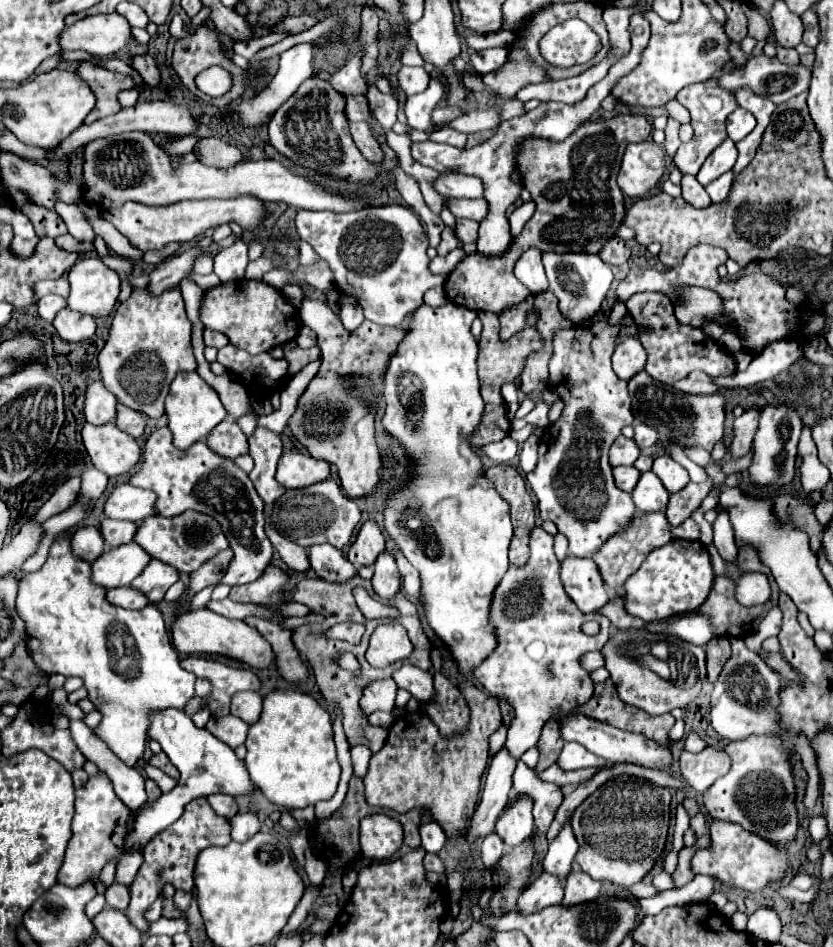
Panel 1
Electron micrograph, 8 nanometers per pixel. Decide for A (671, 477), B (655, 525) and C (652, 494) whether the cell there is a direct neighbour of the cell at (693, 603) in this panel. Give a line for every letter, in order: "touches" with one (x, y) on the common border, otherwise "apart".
A: apart
B: touches (641, 563)
C: apart

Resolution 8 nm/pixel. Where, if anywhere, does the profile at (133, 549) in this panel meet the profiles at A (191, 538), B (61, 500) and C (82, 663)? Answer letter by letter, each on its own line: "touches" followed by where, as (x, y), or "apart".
A: touches (143, 548)
B: apart
C: touches (94, 581)

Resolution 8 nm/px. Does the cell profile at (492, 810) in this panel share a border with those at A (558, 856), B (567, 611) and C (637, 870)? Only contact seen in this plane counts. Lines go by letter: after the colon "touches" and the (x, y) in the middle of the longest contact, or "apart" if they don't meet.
A: apart
B: touches (510, 752)
C: apart

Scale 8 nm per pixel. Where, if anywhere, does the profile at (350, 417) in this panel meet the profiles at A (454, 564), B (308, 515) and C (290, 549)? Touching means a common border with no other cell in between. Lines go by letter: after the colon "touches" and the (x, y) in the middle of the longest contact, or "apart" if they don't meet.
A: touches (394, 351)
B: touches (347, 495)
C: apart

